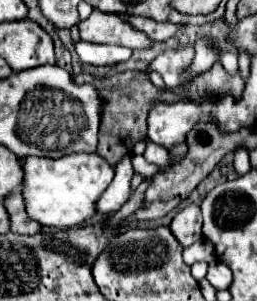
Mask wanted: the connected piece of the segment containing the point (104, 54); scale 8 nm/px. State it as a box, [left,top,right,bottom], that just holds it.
[73,41,131,66]

